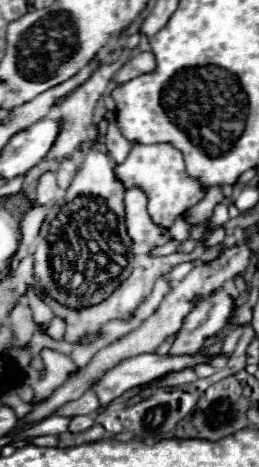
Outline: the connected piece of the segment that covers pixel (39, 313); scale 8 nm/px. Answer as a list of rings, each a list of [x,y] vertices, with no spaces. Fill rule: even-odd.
[[[33,289],[27,293],[27,299],[29,299],[29,309],[31,309],[31,313],[33,313],[33,321],[37,323],[39,331],[47,333],[49,323],[51,323],[51,319],[53,319],[51,309],[45,305],[45,301],[43,301],[43,299],[39,299],[39,297],[37,297],[37,293],[35,293]]]

